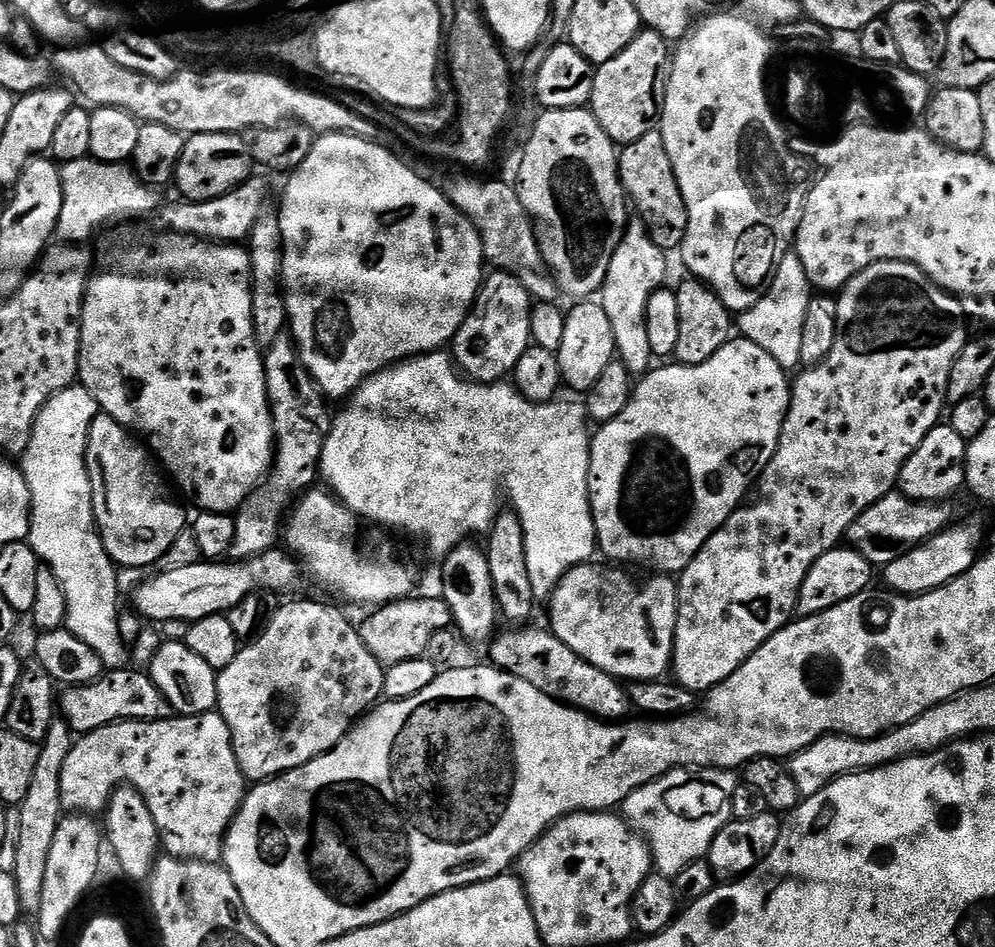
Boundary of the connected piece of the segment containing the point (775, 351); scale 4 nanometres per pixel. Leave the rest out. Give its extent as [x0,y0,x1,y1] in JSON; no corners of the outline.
[738,250,814,370]

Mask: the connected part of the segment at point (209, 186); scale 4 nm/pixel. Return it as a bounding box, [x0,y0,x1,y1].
[174,132,253,200]

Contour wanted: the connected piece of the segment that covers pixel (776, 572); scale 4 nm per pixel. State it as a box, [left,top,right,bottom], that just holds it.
[670,260,970,694]

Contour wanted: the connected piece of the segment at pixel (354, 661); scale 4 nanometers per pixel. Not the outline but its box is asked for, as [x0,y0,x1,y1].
[216,600,385,781]

